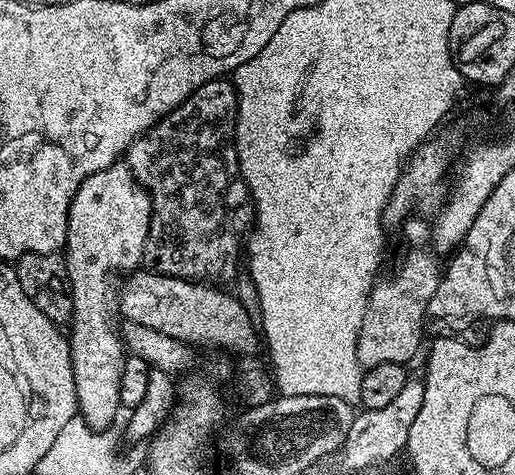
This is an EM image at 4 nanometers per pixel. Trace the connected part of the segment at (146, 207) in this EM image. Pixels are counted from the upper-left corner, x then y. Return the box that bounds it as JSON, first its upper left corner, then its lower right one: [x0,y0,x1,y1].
[62,163,152,429]

